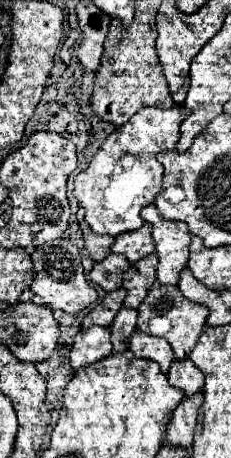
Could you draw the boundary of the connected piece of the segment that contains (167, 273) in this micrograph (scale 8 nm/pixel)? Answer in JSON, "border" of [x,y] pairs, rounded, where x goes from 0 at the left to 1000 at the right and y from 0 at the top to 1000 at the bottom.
{"border":[[[671,448],[610,456],[610,474],[654,487],[671,548],[688,561],[680,614],[706,622],[766,622],[784,587],[810,579],[827,509],[792,483],[732,483],[680,465]]]}

